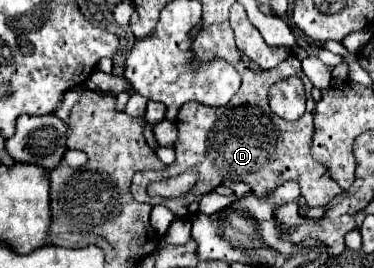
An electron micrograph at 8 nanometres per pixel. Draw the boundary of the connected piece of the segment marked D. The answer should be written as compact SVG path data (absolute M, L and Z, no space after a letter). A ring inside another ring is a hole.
M218 23L218 25L210 25L210 27L206 27L206 29L202 29L202 31L200 31L200 33L198 33L198 37L196 37L196 39L194 39L194 41L192 41L192 50L193 50L194 55L195 55L195 59L191 63L192 68L200 67L203 64L211 61L215 57L226 59L226 61L228 61L228 63L232 63L232 65L234 65L234 67L236 67L236 71L238 71L238 73L240 73L240 75L242 75L242 87L240 87L240 91L238 91L238 93L236 93L236 95L234 95L234 97L232 97L232 99L230 99L230 111L226 111L226 107L204 107L204 105L202 105L202 103L196 103L196 101L190 101L190 103L184 103L184 105L182 105L182 107L180 107L180 113L178 113L178 117L176 117L176 121L178 121L178 151L176 151L176 161L174 161L174 163L172 163L172 165L170 165L170 167L168 167L168 169L166 169L166 171L146 171L146 173L138 173L138 175L134 175L134 179L132 179L132 195L134 195L134 199L136 199L136 201L142 201L142 203L148 203L148 205L166 205L166 207L168 207L168 209L170 209L170 211L172 211L172 213L174 213L174 215L176 215L176 217L192 217L192 215L194 215L194 213L196 213L196 211L198 211L198 201L200 201L200 197L202 197L202 195L206 195L206 193L208 193L208 191L212 191L212 189L214 189L214 187L216 187L216 185L220 185L220 183L222 183L222 181L224 181L224 179L230 179L230 181L244 181L244 183L248 183L248 185L250 185L250 187L252 187L252 193L256 193L256 195L258 195L258 197L262 197L262 195L266 195L266 193L268 193L268 191L272 191L272 189L274 189L274 187L276 187L276 185L280 185L280 183L284 183L284 181L298 181L298 183L300 183L300 189L302 189L302 197L304 197L304 199L306 199L306 203L308 203L308 205L310 205L310 207L320 207L320 205L326 205L326 203L330 203L330 201L332 201L332 199L334 199L334 197L336 197L336 195L340 195L340 193L342 193L342 189L340 189L340 187L338 187L338 183L336 183L336 181L334 181L334 179L332 179L332 177L330 177L330 171L328 171L328 169L326 169L326 167L324 167L324 165L322 165L322 163L318 163L318 161L316 161L316 159L314 159L314 157L312 157L312 155L310 155L310 145L312 145L312 133L314 133L314 127L312 127L312 113L310 113L310 109L312 109L312 107L314 107L314 101L312 101L312 97L310 97L310 91L312 91L312 83L310 83L310 79L308 79L308 77L306 77L306 75L304 75L304 73L302 73L302 67L300 67L300 61L298 61L298 59L296 59L296 57L294 57L294 55L292 55L292 61L290 61L290 59L288 59L288 61L284 61L284 63L282 63L282 65L280 65L280 67L276 67L276 69L270 69L270 71L264 71L264 73L254 73L254 71L250 71L250 69L248 69L248 67L244 67L244 63L242 63L242 59L240 59L240 53L238 53L238 49L236 49L236 45L234 45L234 33L232 33L232 27L230 27L230 25L228 25L228 23ZM288 75L296 75L296 77L300 77L300 79L302 79L302 81L304 81L304 87L306 87L306 95L308 95L308 107L310 107L310 109L306 109L306 113L304 113L304 115L302 115L302 117L300 117L300 119L296 119L296 121L286 121L286 119L282 119L282 117L278 117L278 115L274 115L274 113L272 113L272 111L270 111L270 105L268 105L268 89L270 89L270 87L272 87L272 85L274 85L274 83L278 83L278 81L282 81L282 79L284 79L284 77L288 77ZM186 169L196 169L196 171L198 171L198 175L200 175L200 179L198 179L198 183L196 183L196 185L194 185L194 187L192 187L192 189L190 189L190 191L188 191L188 193L186 193L186 195L182 195L182 197L174 197L174 199L162 199L162 197L150 197L150 195L144 195L144 189L146 189L146 187L148 187L148 185L150 185L150 183L152 183L152 181L160 181L160 179L164 179L164 177L172 177L172 175L178 175L178 173L184 173L184 171L186 171Z

